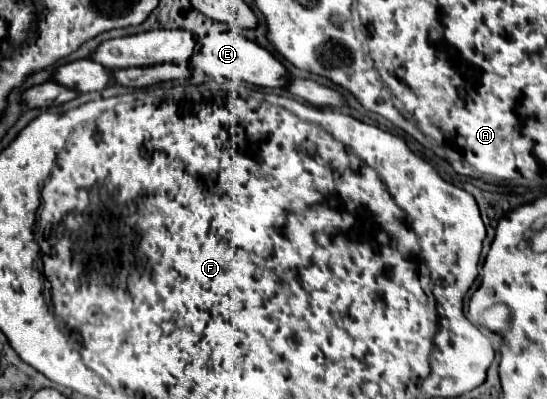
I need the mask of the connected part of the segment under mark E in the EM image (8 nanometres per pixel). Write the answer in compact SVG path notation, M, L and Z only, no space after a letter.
M232 31L212 33L208 37L200 37L198 43L200 43L198 53L192 57L192 67L196 71L204 71L212 77L220 75L230 81L246 81L256 87L268 87L268 89L278 89L278 87L284 89L288 85L290 79L288 69L270 51L256 45L254 41L248 41L238 33Z

